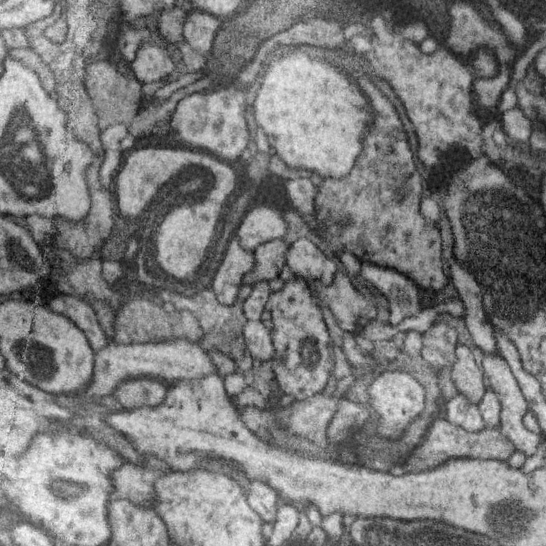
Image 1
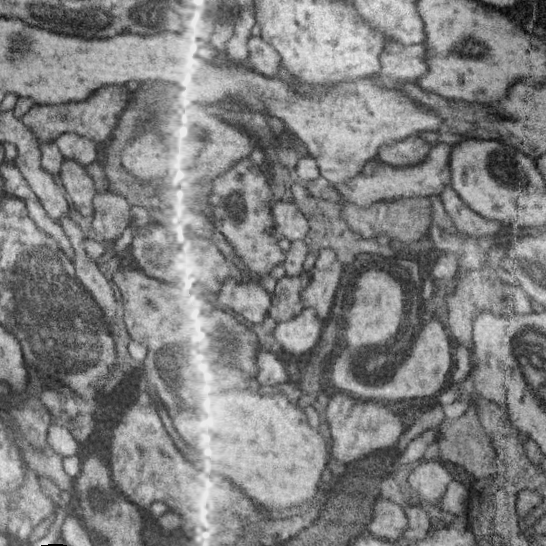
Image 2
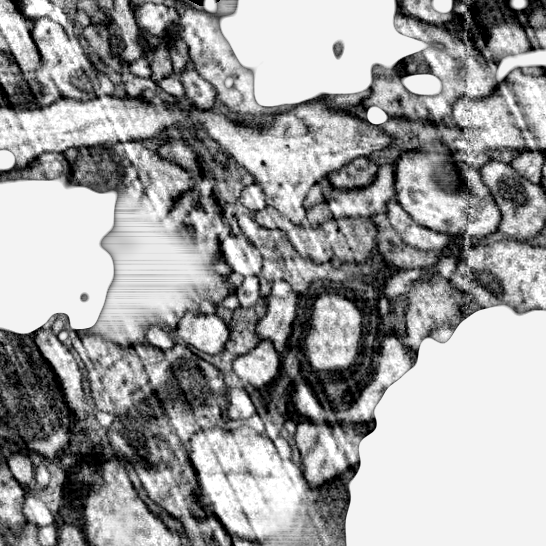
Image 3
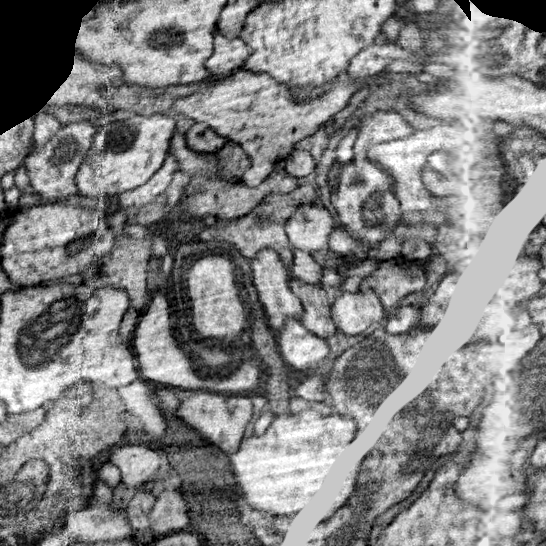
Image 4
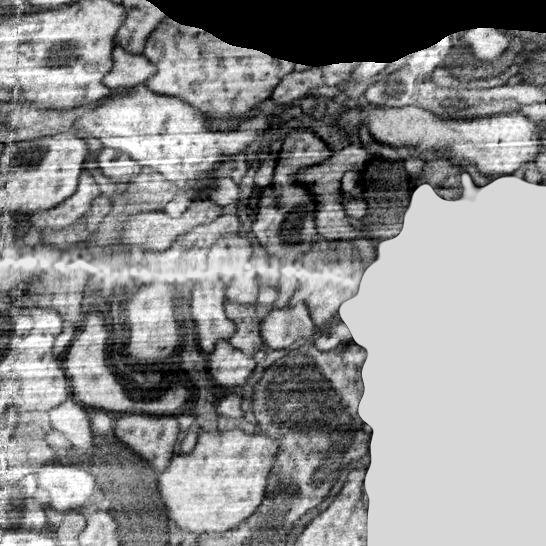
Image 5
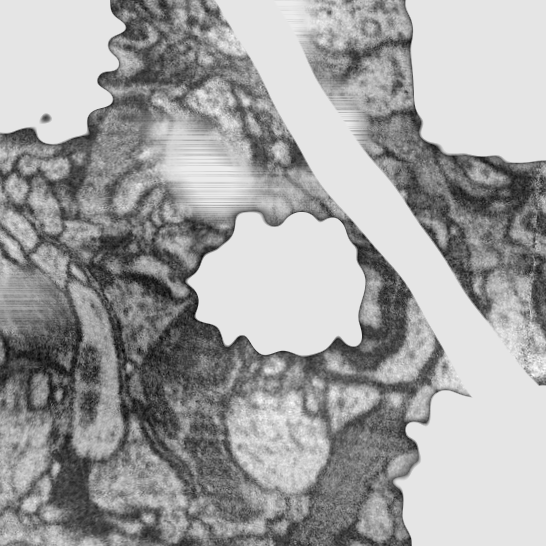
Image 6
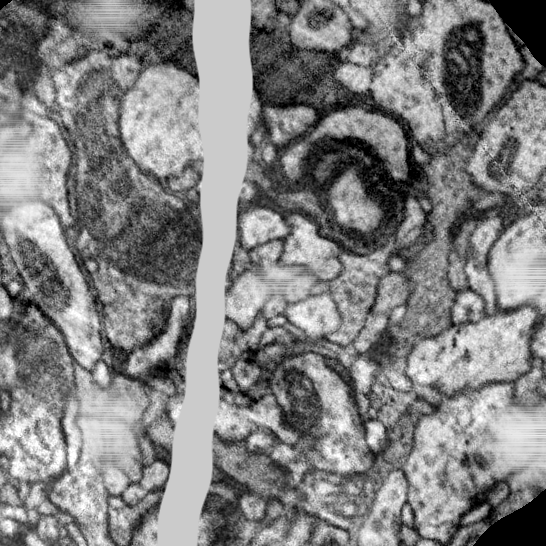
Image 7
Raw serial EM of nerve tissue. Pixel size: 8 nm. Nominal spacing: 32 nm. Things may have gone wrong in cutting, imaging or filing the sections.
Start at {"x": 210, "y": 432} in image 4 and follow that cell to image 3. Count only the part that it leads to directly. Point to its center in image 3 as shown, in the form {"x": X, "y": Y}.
{"x": 326, "y": 451}

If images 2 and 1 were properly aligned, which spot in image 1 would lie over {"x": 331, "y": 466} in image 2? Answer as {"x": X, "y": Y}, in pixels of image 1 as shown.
{"x": 246, "y": 89}

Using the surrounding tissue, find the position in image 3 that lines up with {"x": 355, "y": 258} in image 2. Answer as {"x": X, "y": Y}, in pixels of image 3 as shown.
{"x": 310, "y": 284}

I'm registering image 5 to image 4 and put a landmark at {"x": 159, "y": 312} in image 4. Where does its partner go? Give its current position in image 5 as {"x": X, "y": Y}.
{"x": 93, "y": 336}

